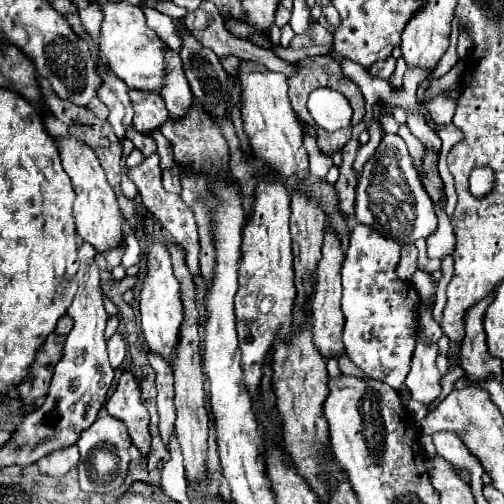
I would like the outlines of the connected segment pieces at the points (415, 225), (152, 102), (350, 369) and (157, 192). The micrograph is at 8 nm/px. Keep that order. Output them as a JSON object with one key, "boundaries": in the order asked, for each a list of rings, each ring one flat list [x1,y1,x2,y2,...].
{"boundaries":[[[383,134,377,150,365,162,357,180,355,218,401,246,413,244,417,238,427,238,435,232,437,216,433,212,433,202,425,194,407,144,399,134]],[[129,90,129,98,135,110,133,126,139,132,149,134,151,130,159,128,169,118,165,102,159,94,145,94,143,90]],[[346,355,339,356,337,361,343,374,364,379,364,373]],[[151,154,149,158,145,158,139,166,127,170,127,176,135,182,135,186,139,188,141,200,145,204,145,208,149,212,153,212,159,222,163,224,163,228,183,246,185,250,185,264,189,268,189,272,193,274,193,278,201,278,201,270,199,270,199,238,197,238,197,224,195,224,195,216,191,212,191,208,181,200,181,196,173,196,169,192,165,192,163,184,161,184,161,166,159,166,159,158,157,154]]]}

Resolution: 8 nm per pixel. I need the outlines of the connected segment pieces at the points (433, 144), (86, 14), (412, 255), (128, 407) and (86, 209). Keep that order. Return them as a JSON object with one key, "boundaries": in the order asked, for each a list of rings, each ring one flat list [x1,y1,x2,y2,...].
{"boundaries":[[[405,110,407,112,407,126,409,126,409,130,413,132,413,136,417,136,425,146,429,146,431,150,435,150,435,152,439,152,441,150,441,140,439,140,439,136,435,134,435,130,427,124,427,120,425,120,425,116,423,114,411,114,409,110]],[[93,2,89,4,85,10,79,10,79,16,81,16,81,22,85,26,85,32,93,38,93,44,97,44,97,36,99,36,99,24,103,20,103,14,99,10,99,6]],[[403,248,401,250,401,260,399,260,399,266,397,266,397,276,405,282,411,280,411,276,415,274,417,270,417,248]],[[123,370,121,378,115,386,115,392,107,398,105,408,113,418,121,420,127,426,133,444,143,452,143,456,147,456,149,446,151,446,151,436,147,430,149,412,141,404,139,384,131,370]],[[65,134,55,138,59,152,61,152,61,160,63,160,63,168,69,174,71,182,73,182,73,190,77,194,75,204,73,204,73,216,75,216,75,224,77,224,77,234,81,236,81,240,93,244,97,248,97,252,105,252,111,246,117,246,119,242,123,242,121,238,121,226,125,222,119,206,117,206,117,198,113,188,109,186,105,172,99,164,97,154,93,154,93,150,89,150,89,146,85,146,85,142,81,142,79,138]]]}

